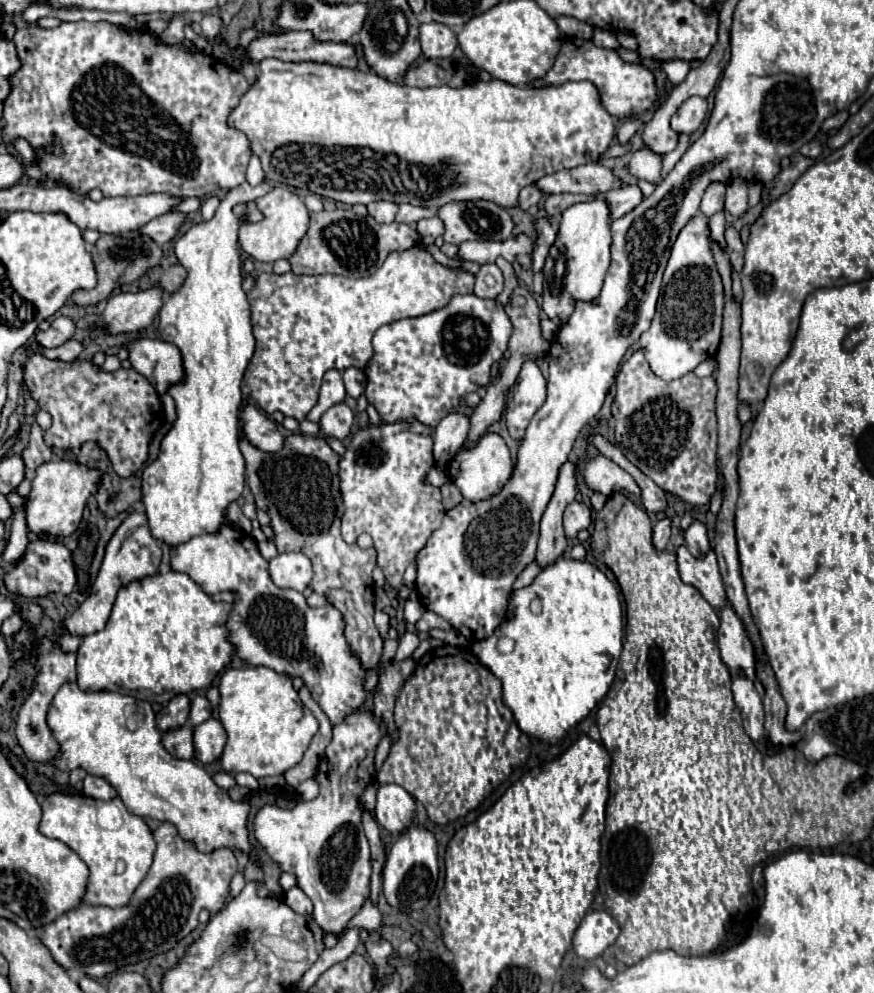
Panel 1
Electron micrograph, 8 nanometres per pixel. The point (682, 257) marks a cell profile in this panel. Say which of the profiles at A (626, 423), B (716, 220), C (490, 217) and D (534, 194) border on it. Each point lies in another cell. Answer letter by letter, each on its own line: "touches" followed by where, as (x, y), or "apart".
A: touches (658, 375)
B: touches (708, 227)
C: apart
D: apart

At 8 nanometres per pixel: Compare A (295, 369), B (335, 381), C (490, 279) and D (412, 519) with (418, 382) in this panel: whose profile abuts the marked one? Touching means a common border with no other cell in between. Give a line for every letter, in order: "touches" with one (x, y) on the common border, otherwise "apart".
A: touches (409, 317)
B: apart
C: touches (483, 297)
D: touches (409, 423)

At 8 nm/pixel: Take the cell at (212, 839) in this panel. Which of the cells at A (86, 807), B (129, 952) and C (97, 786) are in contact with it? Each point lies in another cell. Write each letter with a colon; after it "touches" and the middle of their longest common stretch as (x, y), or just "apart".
A: touches (129, 809)
B: touches (191, 842)
C: touches (106, 781)

